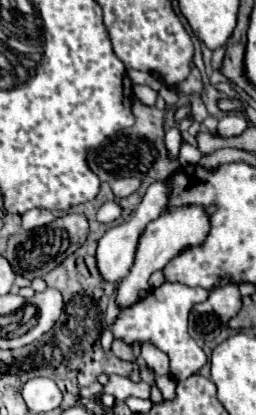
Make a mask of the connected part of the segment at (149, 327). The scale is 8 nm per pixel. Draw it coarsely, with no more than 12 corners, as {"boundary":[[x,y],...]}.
{"boundary":[[166,282],[122,310],[114,338],[152,342],[176,382],[206,354],[188,336],[190,308],[208,290]]}

